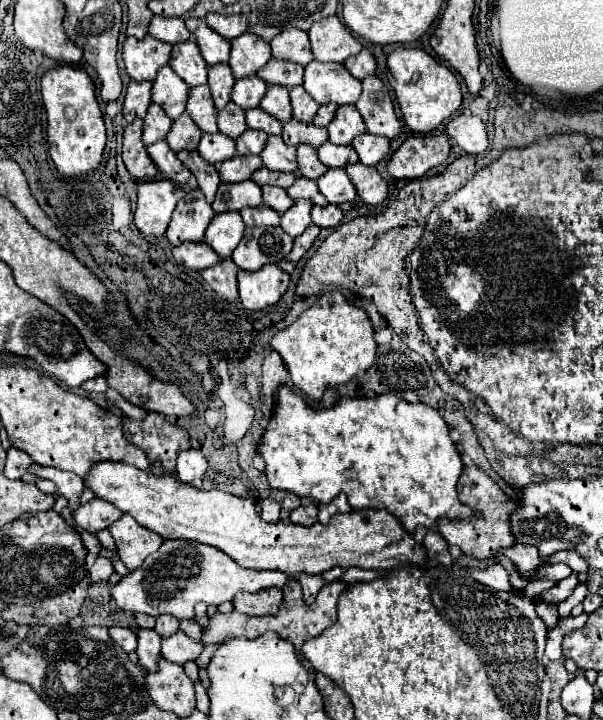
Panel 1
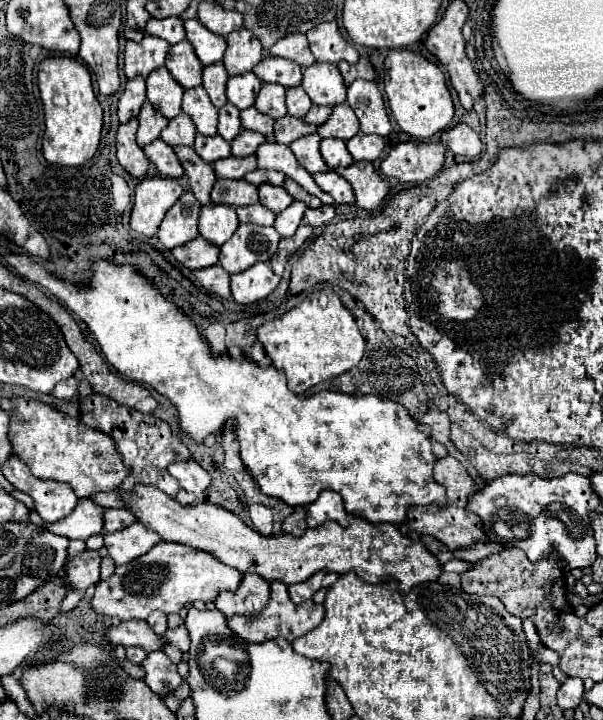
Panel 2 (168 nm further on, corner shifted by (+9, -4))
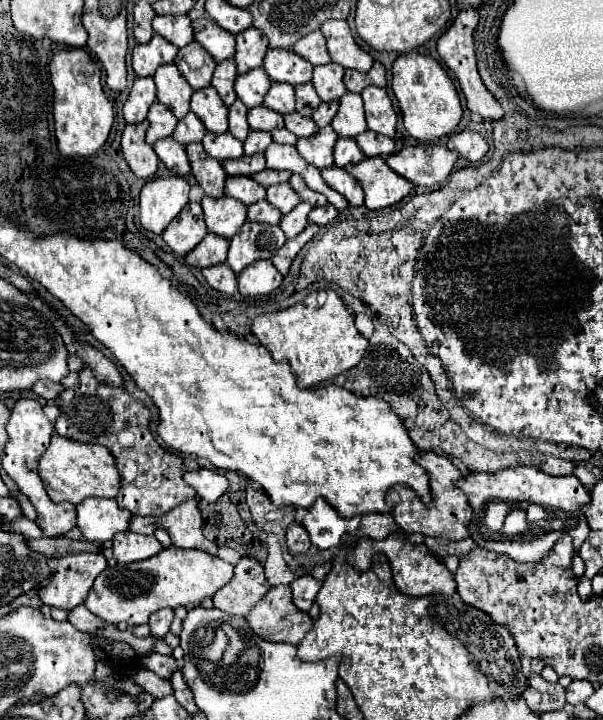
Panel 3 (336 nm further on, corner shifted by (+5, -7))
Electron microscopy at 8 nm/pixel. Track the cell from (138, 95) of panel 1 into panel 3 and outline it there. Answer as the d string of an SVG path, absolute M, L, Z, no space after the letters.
M152 77L136 79L132 85L132 91L128 95L128 101L124 103L124 119L128 123L140 123L146 119L146 113L150 105L156 101L156 87Z

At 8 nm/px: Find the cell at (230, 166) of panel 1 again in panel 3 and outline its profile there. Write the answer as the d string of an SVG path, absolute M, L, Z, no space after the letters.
M256 153L256 155L242 155L238 159L226 159L222 161L222 167L228 175L254 175L258 171L262 171L266 165L264 165L264 153Z

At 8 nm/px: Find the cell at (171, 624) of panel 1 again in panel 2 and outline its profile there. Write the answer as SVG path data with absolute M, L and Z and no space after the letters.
M162 612L150 614L150 616L146 618L146 622L150 624L150 628L152 628L158 636L162 636L162 634L168 630L168 626L166 626L166 614L162 614Z

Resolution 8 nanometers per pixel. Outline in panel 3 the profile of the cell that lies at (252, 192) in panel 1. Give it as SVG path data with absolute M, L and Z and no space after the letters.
M228 177L224 185L224 195L234 197L244 205L252 205L266 197L266 189L258 185L252 177Z

